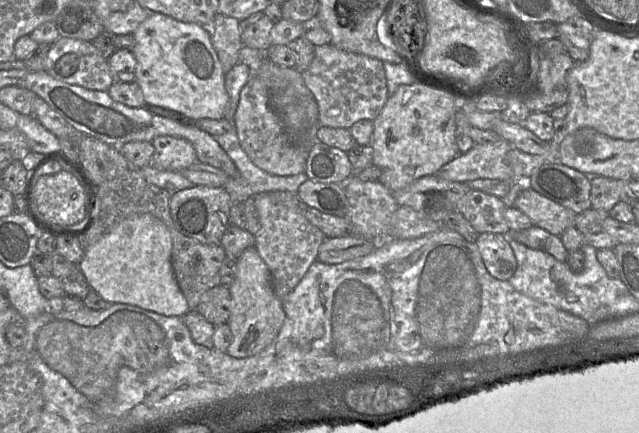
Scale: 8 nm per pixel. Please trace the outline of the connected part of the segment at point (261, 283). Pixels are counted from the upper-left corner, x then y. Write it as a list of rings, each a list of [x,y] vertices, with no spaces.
[[[249,247],[236,260],[236,277],[228,288],[231,295],[231,314],[227,325],[232,340],[226,354],[245,358],[258,354],[277,337],[285,320],[281,301],[274,293],[271,275],[255,247]]]

